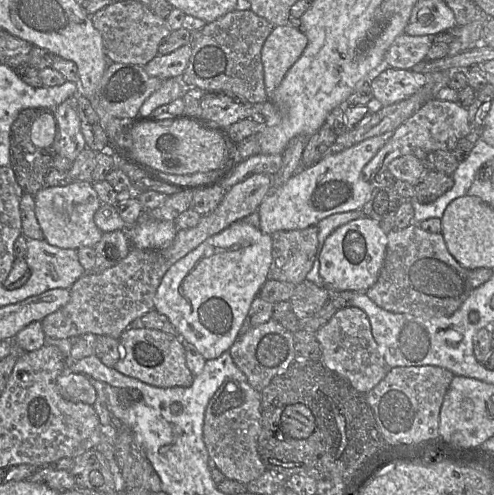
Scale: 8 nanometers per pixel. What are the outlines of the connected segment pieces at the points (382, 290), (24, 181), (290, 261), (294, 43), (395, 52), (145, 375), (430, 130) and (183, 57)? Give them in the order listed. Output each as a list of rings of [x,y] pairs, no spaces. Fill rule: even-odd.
[[[410,224],[402,230],[392,230],[387,234],[388,244],[383,267],[377,281],[367,291],[367,296],[379,307],[392,313],[411,314],[429,319],[451,316],[468,298],[473,288],[468,280],[469,270],[462,267],[449,253],[441,233],[430,233]]]
[[[23,109],[11,125],[10,167],[23,193],[35,196],[42,190],[49,173],[49,162],[53,156],[53,144],[37,147],[31,143],[34,123],[42,112],[52,109]]]
[[[317,225],[302,230],[277,231],[272,236],[270,276],[300,284],[311,270],[318,247]]]
[[[289,25],[274,26],[261,50],[265,90],[270,95],[308,44],[306,35]]]
[[[398,36],[384,55],[383,64],[394,69],[408,69],[423,61],[433,45],[432,36]]]
[[[146,327],[128,328],[118,340],[121,345],[122,358],[114,366],[116,371],[160,388],[192,385],[194,375],[186,364],[184,342],[178,335]]]
[[[431,98],[390,135],[384,146],[363,168],[363,178],[365,181],[371,183],[378,174],[388,169],[388,165],[394,159],[413,154],[414,150],[418,148],[427,152],[435,152],[438,150],[452,152],[458,141],[471,132],[468,108],[462,108],[456,102]]]
[[[191,44],[181,46],[165,55],[157,54],[144,67],[148,75],[162,80],[180,78],[185,71],[192,52]]]

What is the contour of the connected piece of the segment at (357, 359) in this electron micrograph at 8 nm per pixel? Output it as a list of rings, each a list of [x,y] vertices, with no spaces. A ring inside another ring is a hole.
[[[350,306],[337,310],[315,335],[321,346],[323,364],[347,378],[362,393],[372,390],[391,369],[372,335],[367,314],[358,307]]]

